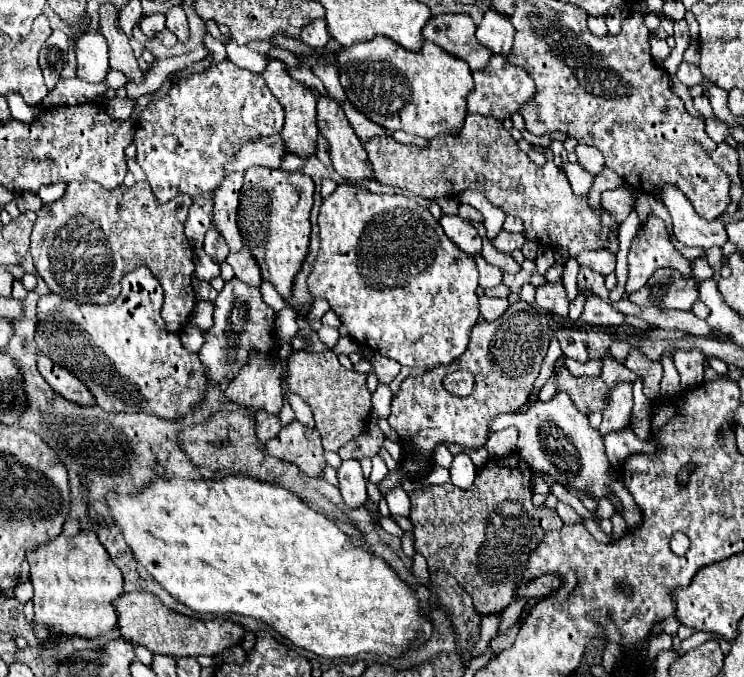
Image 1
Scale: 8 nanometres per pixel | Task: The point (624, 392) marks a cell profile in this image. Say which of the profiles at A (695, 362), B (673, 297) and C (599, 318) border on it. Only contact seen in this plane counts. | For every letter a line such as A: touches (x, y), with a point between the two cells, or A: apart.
A: apart
B: apart
C: apart

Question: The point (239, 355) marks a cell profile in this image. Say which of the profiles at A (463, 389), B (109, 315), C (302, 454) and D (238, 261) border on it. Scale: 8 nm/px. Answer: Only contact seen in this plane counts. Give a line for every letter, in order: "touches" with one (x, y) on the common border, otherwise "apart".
A: apart
B: touches (203, 368)
C: apart
D: touches (246, 283)

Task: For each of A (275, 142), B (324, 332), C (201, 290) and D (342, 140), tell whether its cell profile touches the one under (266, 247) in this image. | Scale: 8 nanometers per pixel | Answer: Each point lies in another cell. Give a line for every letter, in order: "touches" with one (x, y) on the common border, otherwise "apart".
A: touches (263, 166)
B: apart
C: apart
D: apart

